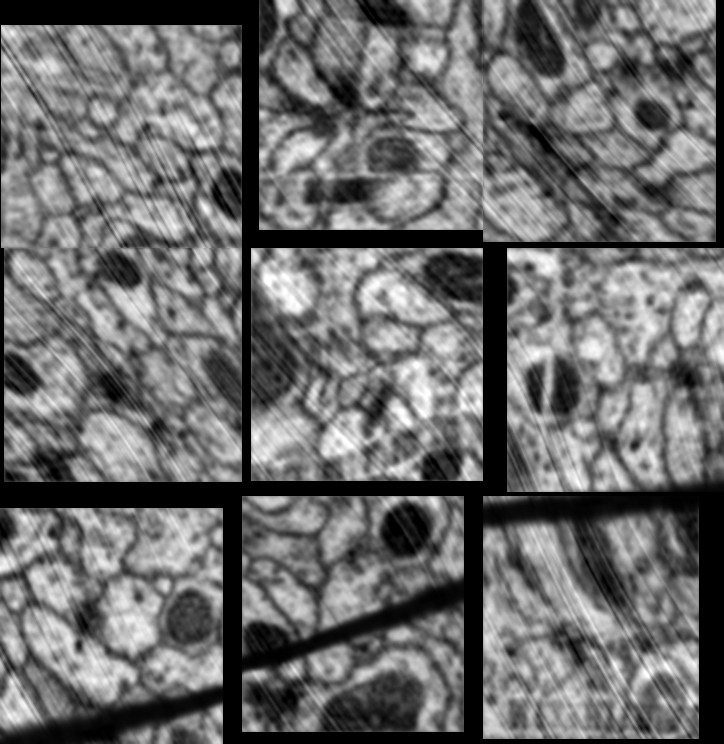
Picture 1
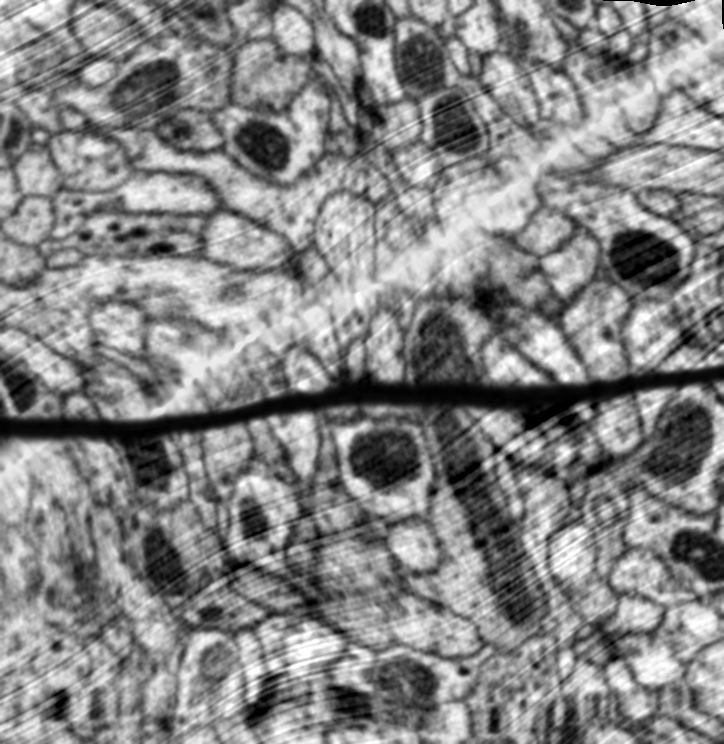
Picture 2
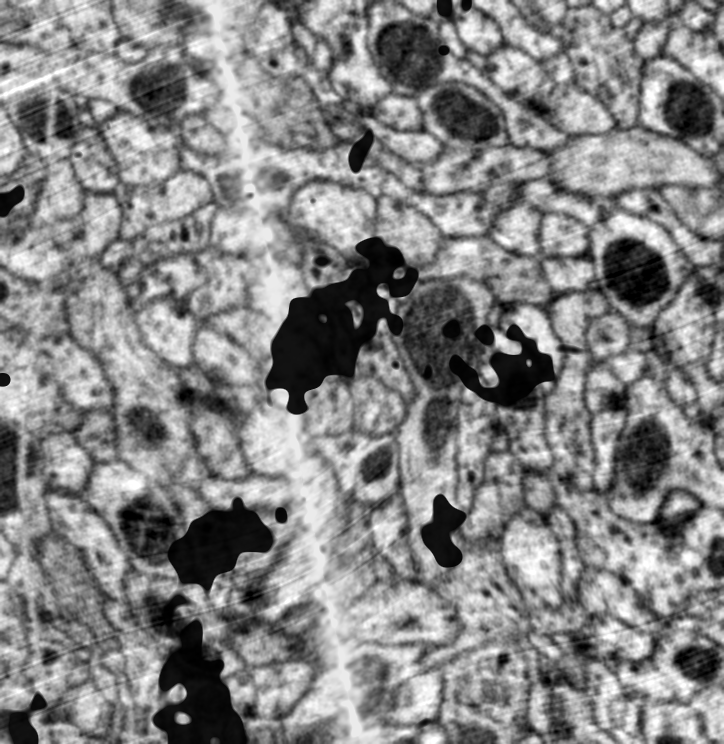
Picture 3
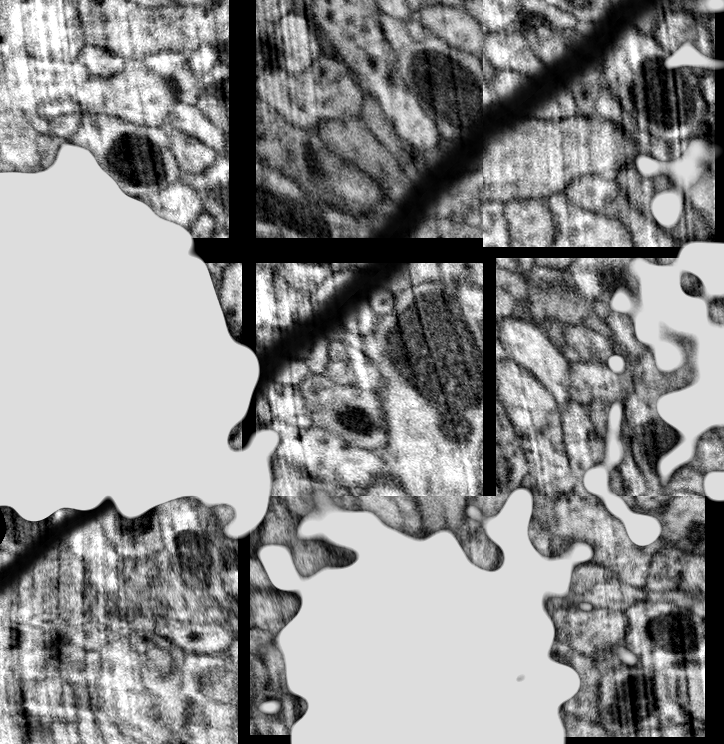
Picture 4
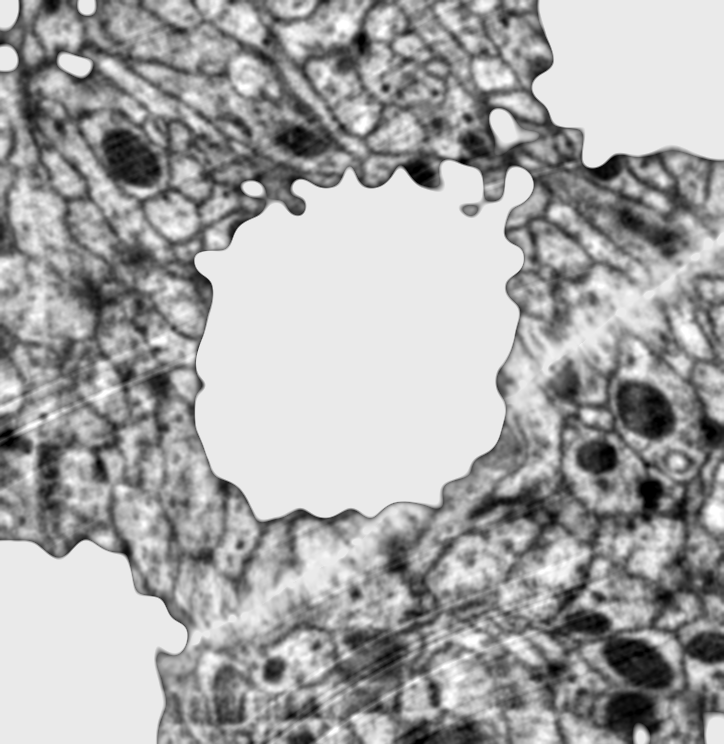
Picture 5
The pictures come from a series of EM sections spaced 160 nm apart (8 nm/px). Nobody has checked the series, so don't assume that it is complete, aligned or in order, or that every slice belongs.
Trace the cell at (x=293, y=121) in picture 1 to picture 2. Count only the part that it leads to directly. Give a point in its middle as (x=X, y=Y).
(x=271, y=634)

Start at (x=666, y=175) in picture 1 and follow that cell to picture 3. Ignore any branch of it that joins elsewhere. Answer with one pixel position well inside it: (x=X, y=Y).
(x=674, y=102)

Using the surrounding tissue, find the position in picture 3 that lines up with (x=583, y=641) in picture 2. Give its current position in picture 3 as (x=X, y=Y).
(x=570, y=646)

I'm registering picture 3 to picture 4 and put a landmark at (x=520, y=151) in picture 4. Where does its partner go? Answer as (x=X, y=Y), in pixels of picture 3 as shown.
(x=556, y=163)

